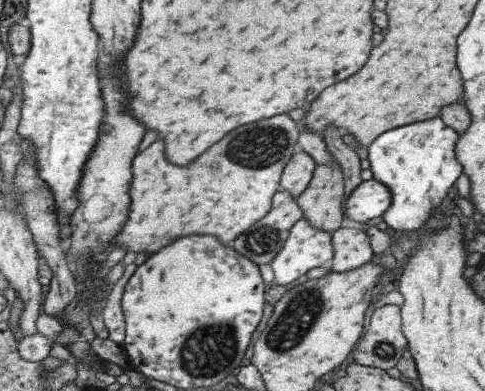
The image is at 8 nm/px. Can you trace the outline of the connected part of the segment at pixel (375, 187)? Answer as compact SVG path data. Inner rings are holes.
M378 180L362 181L345 201L344 215L355 222L383 216L392 203L391 191Z

